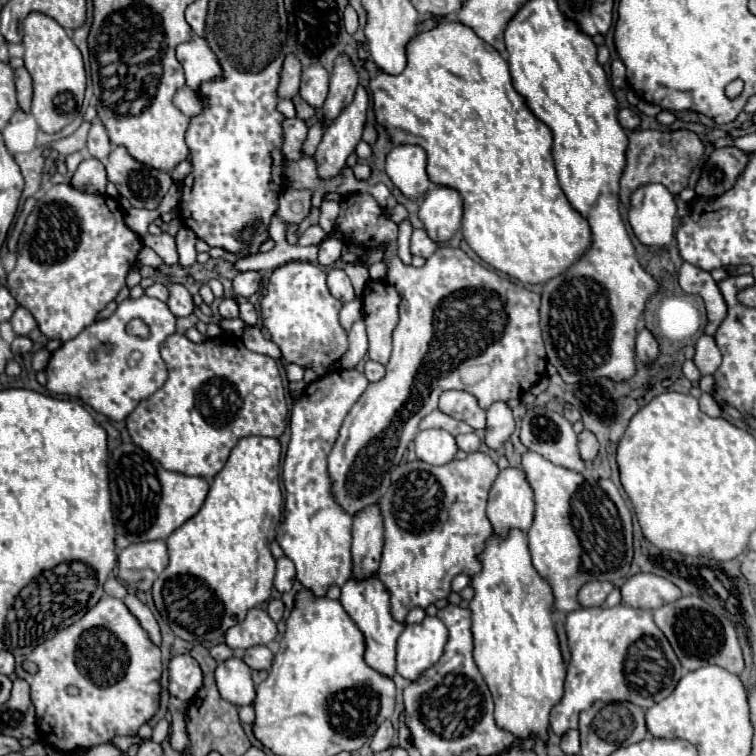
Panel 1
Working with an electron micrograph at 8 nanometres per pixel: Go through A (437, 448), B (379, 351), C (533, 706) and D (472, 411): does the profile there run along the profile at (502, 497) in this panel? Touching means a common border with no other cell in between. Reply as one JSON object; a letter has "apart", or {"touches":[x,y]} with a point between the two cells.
{"A":"apart","B":"apart","C":{"touches":[508,530]},"D":"apart"}

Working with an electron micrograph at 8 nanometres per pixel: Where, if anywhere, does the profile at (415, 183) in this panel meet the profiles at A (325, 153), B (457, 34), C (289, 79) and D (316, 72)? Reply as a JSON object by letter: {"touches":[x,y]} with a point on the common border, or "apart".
{"A":"apart","B":{"touches":[426,157]},"C":"apart","D":"apart"}

